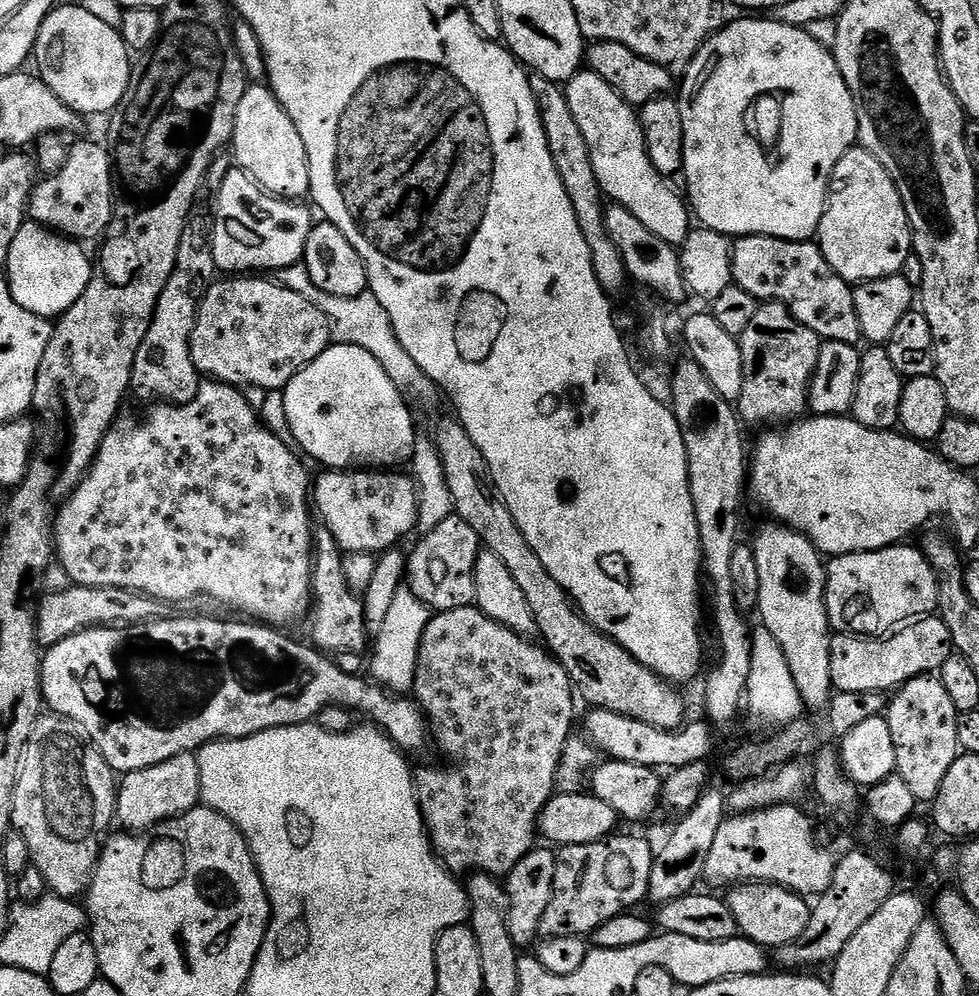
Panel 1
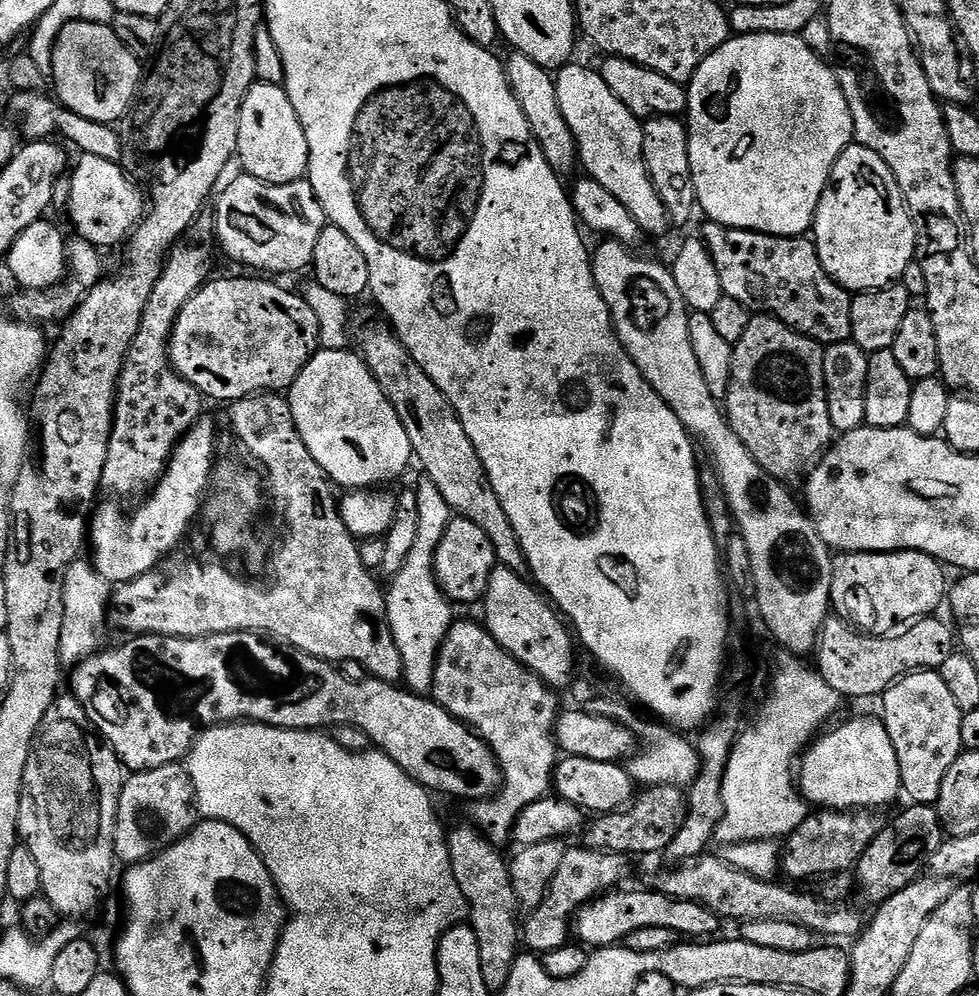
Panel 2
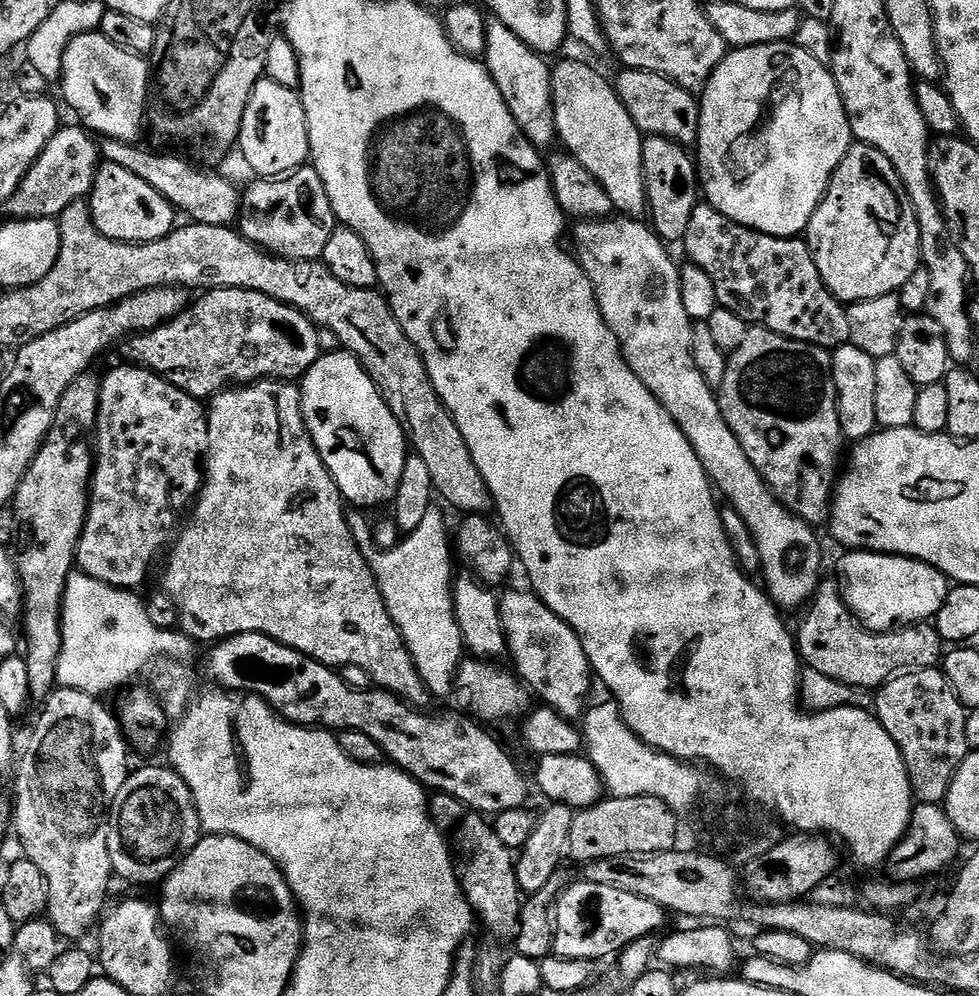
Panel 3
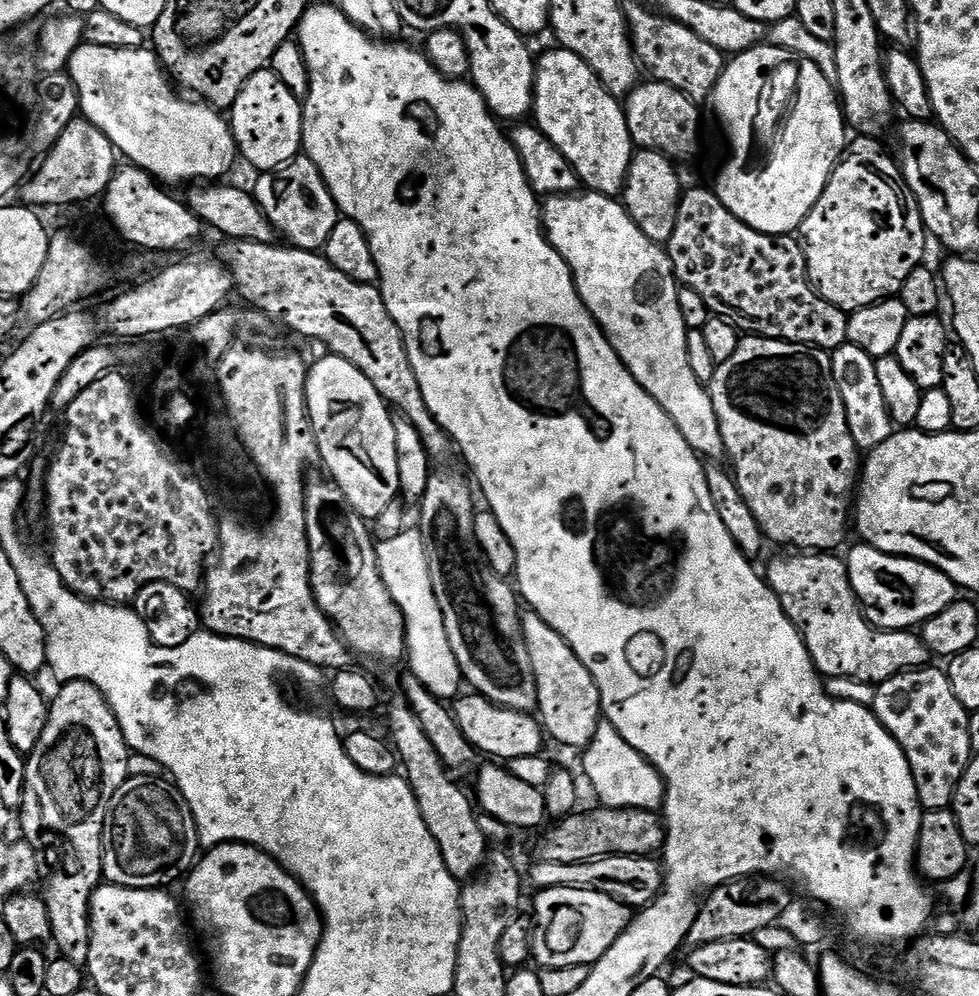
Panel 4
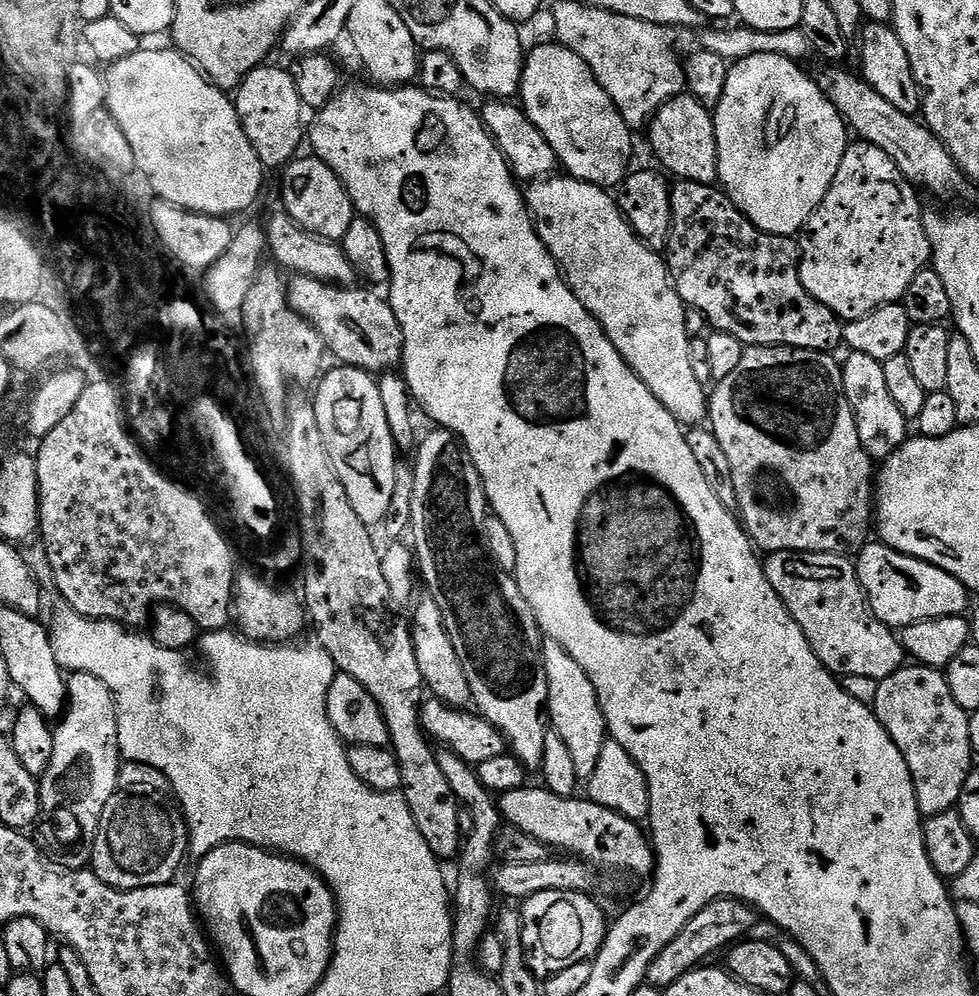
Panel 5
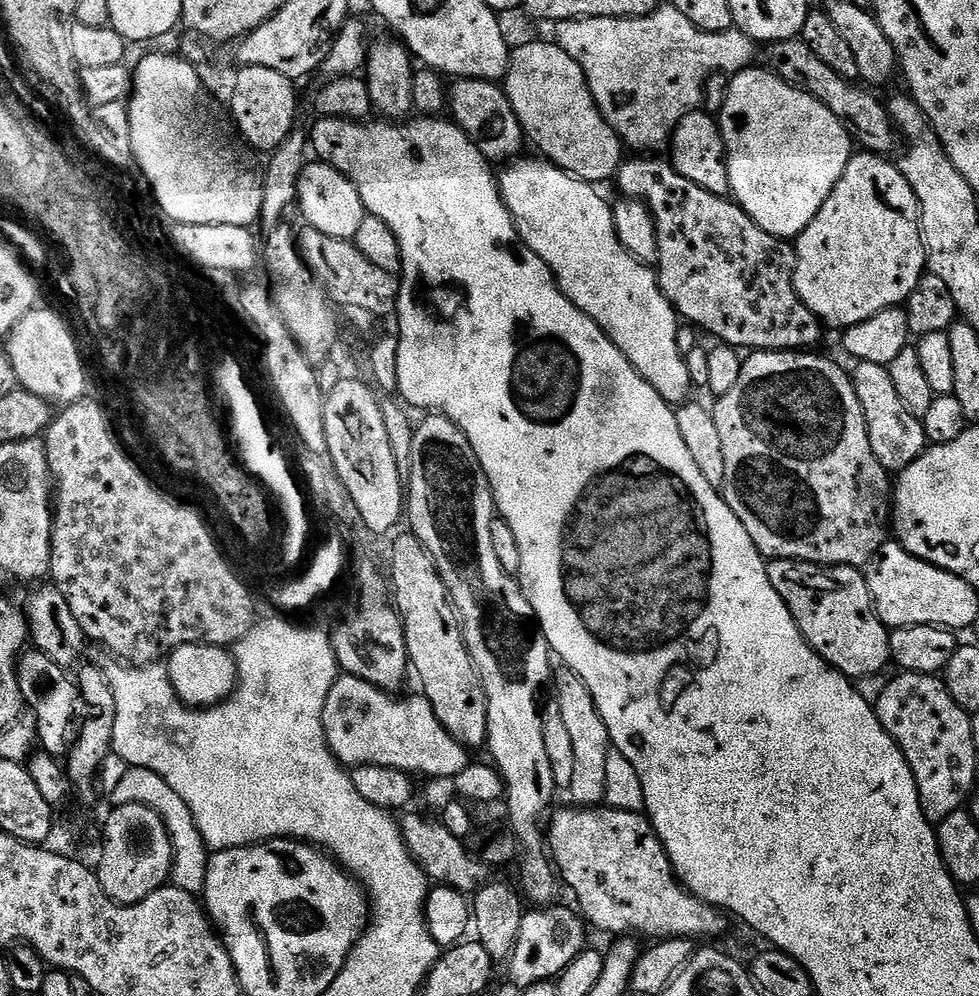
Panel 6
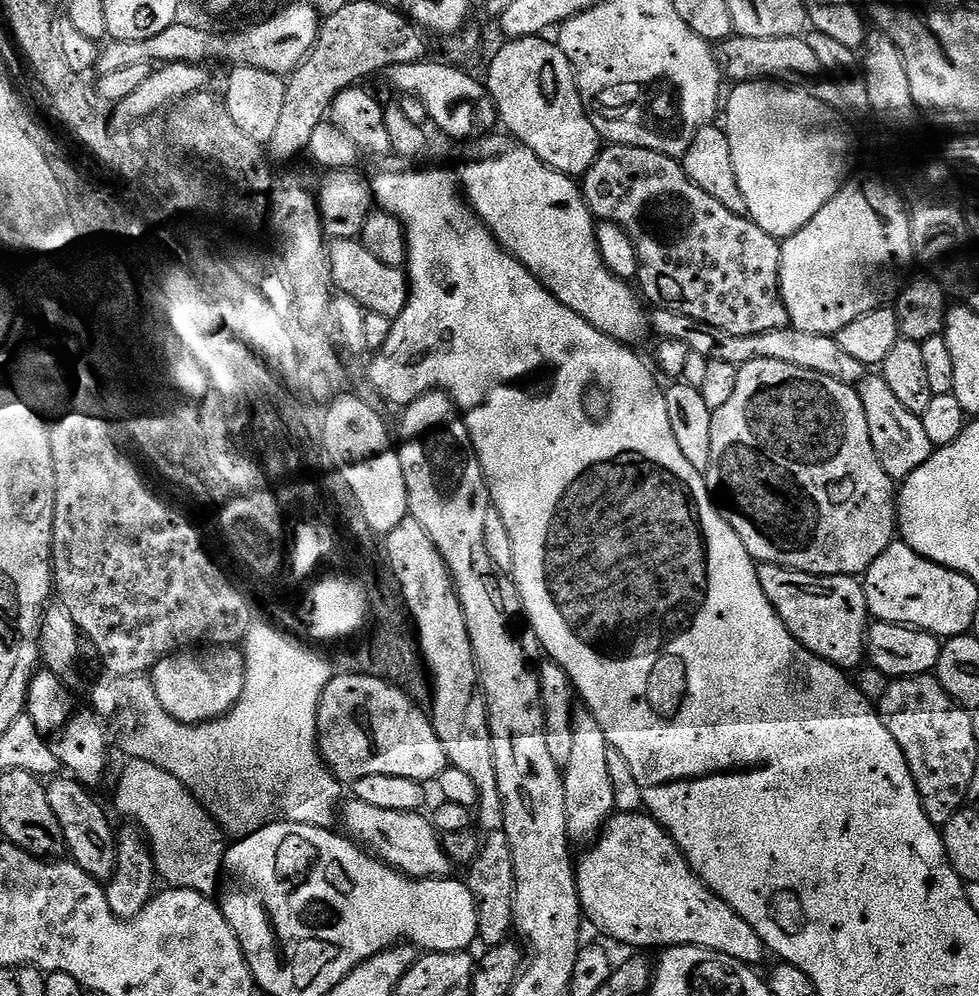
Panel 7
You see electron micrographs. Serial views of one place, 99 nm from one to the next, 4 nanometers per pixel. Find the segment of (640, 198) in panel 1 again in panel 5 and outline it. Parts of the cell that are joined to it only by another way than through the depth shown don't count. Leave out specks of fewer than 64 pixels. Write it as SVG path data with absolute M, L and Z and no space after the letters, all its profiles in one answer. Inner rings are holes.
M559 42L551 43L540 44L533 52L531 49L527 53L520 83L519 103L528 115L529 122L538 126L538 130L542 130L542 138L550 142L559 167L567 175L587 184L597 184L599 188L605 190L615 189L623 184L630 171L628 163L632 160L633 129L629 128L620 111L614 106L610 94L602 90L590 66L586 66L586 62L578 58L578 54L564 48Z

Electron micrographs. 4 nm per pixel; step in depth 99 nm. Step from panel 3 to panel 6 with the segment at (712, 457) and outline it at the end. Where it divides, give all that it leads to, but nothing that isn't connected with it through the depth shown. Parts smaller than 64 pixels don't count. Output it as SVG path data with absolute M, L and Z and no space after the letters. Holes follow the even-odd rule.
M517 159L509 163L508 168L498 176L500 196L504 205L510 210L513 222L516 223L516 235L521 244L526 245L548 269L556 275L556 284L601 330L622 350L622 354L662 394L662 398L670 405L679 406L689 399L694 391L690 378L686 356L678 350L678 332L681 321L672 303L662 294L657 273L647 264L631 256L622 246L618 234L614 230L612 204L604 201L596 193L597 189L586 180L580 180L571 172L564 171L557 164L547 159Z

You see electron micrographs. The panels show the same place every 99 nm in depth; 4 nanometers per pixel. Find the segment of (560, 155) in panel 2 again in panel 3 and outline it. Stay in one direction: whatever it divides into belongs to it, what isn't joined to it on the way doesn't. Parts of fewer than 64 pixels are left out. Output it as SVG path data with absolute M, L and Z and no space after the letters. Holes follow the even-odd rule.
M495 18L488 20L488 43L484 45L482 63L490 78L494 78L494 86L498 86L510 114L514 114L514 122L522 135L538 150L545 150L558 140L552 101L552 68L544 60L547 59L526 46L514 30Z

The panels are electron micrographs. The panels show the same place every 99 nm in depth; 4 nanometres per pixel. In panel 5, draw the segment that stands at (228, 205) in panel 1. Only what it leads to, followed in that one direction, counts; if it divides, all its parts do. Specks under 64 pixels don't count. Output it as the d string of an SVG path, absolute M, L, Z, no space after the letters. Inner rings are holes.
M315 154L307 155L293 159L283 169L284 177L280 180L280 196L284 199L283 211L287 212L290 218L294 218L298 226L322 237L323 240L343 241L346 230L350 230L350 222L354 218L352 199L348 197L348 191L338 174L334 174L334 170L326 166L326 162L322 162Z

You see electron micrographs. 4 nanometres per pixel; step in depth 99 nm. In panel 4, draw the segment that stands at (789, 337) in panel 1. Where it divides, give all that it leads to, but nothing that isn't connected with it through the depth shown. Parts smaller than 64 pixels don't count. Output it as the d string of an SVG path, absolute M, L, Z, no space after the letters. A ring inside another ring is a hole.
M751 334L745 335L740 341L738 350L734 350L733 356L731 358L726 358L726 362L722 362L716 366L716 373L712 379L712 383L707 385L707 390L710 395L712 395L712 401L714 402L714 414L718 414L718 426L722 430L722 440L724 442L724 451L726 453L727 459L732 459L732 464L730 463L731 471L736 477L736 485L738 490L742 494L742 498L746 498L746 506L750 506L750 510L754 514L754 518L758 518L758 526L762 526L765 537L769 541L772 540L776 544L789 544L789 549L792 550L811 550L814 552L832 552L836 550L836 547L843 542L848 536L848 528L850 532L850 513L854 508L854 496L853 493L857 491L858 488L858 477L862 471L862 453L859 448L857 448L854 438L850 438L850 422L846 418L846 406L842 406L842 394L838 394L838 382L834 382L834 370L832 369L832 354L831 351L822 348L811 348L805 344L791 344L785 340L771 340L765 336L753 336Z

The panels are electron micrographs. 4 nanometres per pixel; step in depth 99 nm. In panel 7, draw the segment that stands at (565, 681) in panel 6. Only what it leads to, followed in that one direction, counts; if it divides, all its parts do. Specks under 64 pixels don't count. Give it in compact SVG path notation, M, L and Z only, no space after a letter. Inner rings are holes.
M584 706L577 707L572 714L574 730L570 762L562 769L564 793L566 794L566 826L568 839L573 845L595 841L601 828L616 812L614 782L610 779L610 766L606 754L610 751L606 734L598 726L598 718Z

